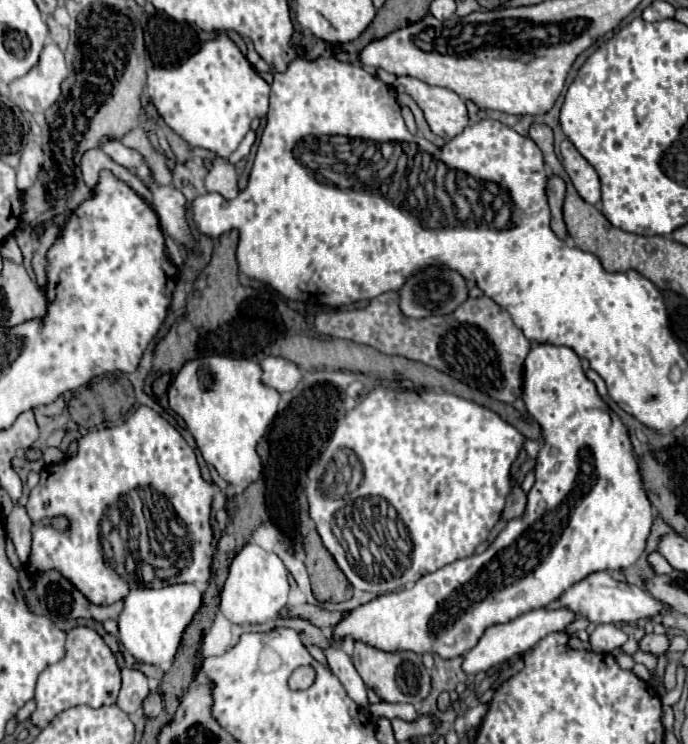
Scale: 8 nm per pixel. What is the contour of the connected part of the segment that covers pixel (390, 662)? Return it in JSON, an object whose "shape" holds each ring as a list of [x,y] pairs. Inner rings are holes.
{"shape":[[[355,642],[353,652],[353,664],[357,672],[361,674],[367,688],[371,688],[383,702],[407,702],[407,704],[419,704],[423,702],[431,692],[431,676],[421,664],[421,656],[413,652],[383,652],[377,648],[371,648],[363,642]]]}

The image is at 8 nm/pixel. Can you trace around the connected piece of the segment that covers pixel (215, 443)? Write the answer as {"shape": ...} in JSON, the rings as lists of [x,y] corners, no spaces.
{"shape":[[[205,356],[205,358],[191,360],[181,368],[173,384],[169,386],[169,408],[185,420],[189,432],[197,442],[203,460],[209,466],[213,466],[225,482],[241,488],[247,488],[261,474],[261,460],[255,448],[259,440],[266,436],[269,424],[272,424],[278,415],[279,400],[281,394],[277,390],[261,384],[261,366],[245,358]]]}

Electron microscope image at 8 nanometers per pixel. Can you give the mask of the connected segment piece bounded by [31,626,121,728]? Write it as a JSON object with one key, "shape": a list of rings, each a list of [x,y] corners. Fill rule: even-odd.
{"shape":[[[75,626],[67,632],[67,644],[65,644],[67,656],[59,660],[57,664],[47,666],[39,678],[37,678],[37,710],[31,714],[31,722],[39,728],[45,728],[59,712],[87,704],[91,708],[101,708],[105,704],[115,704],[119,688],[121,688],[121,670],[117,666],[117,660],[109,646],[103,642],[103,638],[85,626]]]}

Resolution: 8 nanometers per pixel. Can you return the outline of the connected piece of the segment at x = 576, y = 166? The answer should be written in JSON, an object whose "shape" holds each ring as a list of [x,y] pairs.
{"shape":[[[569,140],[561,142],[561,156],[563,166],[579,196],[589,204],[597,204],[601,200],[601,184],[595,168],[577,152],[577,148]]]}

